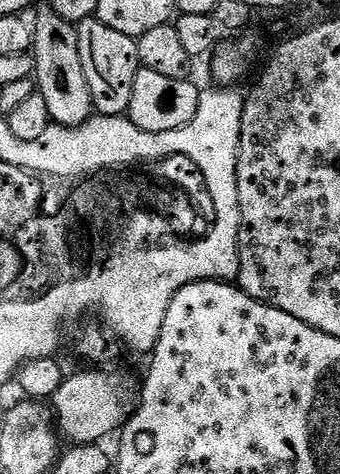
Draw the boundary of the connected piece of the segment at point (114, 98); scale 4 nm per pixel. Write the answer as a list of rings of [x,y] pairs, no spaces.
[[[92,16],[78,23],[81,64],[85,68],[85,80],[89,80],[91,105],[100,115],[117,117],[131,109],[133,84],[140,72],[139,43],[113,28],[105,28],[98,18]]]

